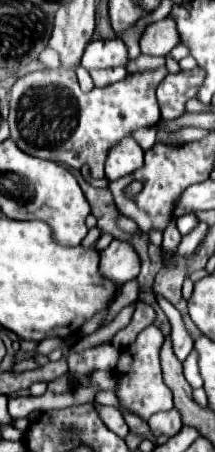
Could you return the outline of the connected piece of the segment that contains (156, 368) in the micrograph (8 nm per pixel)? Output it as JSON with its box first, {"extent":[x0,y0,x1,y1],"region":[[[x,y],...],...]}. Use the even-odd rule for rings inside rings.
{"extent":[113,324,173,420],"region":[[[151,324],[137,336],[133,344],[121,350],[119,362],[113,370],[113,376],[117,378],[115,394],[119,398],[121,412],[129,412],[129,414],[139,416],[141,420],[149,420],[155,412],[173,408],[173,396],[161,378],[161,366],[159,366],[161,344],[163,344],[163,334],[157,326]]]}

